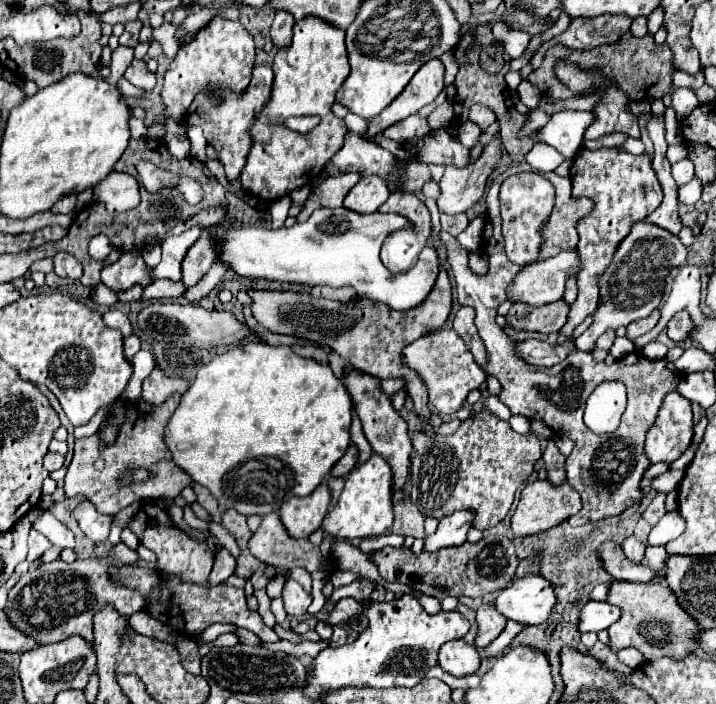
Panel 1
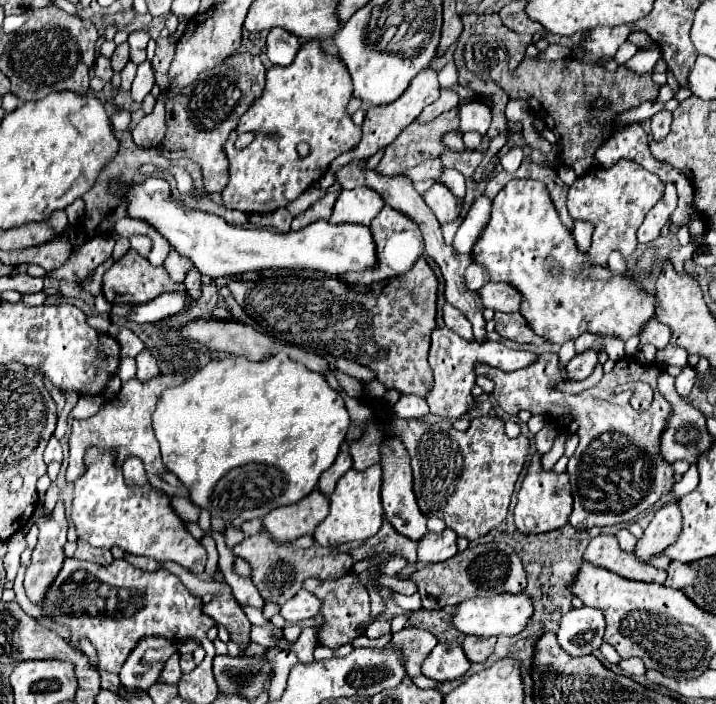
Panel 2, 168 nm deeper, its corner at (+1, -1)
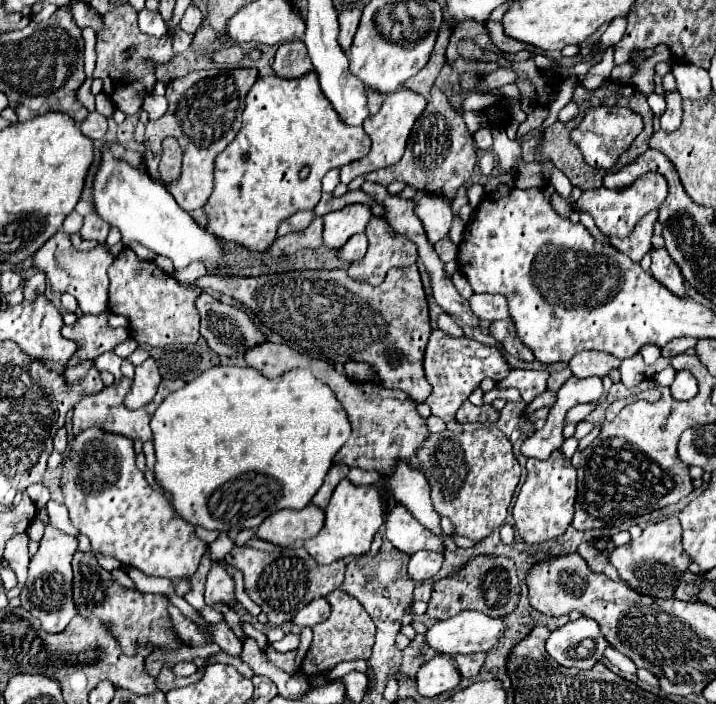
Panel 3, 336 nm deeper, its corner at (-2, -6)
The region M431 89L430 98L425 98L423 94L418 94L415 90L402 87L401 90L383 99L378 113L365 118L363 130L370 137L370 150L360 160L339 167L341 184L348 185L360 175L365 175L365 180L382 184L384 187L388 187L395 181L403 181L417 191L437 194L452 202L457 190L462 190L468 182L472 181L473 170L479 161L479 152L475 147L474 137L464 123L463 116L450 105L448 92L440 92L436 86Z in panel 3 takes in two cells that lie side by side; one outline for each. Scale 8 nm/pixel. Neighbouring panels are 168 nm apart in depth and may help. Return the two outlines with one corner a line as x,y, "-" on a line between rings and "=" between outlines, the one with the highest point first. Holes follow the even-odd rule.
436,86
431,89
430,98
427,98
428,105
424,113
416,119
401,160
396,165
365,174
365,180
382,184
384,187
395,181
403,181
417,191
437,194
452,202
457,190
462,190
472,181
473,170
479,161
479,152
463,116
450,105
448,92
440,92
=
404,87
394,94
389,94
385,97
378,113
369,115
363,123
363,130
366,131
371,140
368,154
358,161
339,167
340,183
348,185
357,176
369,174
373,170
381,170
381,168
387,168
387,166
396,165
404,155
406,143
410,137
412,128
415,126
416,119
420,114
424,113
427,105
428,99
423,94
418,94
415,90
409,90

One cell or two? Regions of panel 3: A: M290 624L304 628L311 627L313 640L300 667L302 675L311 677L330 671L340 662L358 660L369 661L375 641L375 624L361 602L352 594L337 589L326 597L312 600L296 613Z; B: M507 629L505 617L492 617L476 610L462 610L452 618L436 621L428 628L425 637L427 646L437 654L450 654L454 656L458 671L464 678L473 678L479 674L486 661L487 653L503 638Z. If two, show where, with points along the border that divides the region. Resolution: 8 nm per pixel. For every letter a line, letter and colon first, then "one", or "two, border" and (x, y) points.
A: two, border (325, 597), (330, 607), (329, 614), (322, 621), (310, 626)
B: two, border (486, 653), (484, 651), (474, 651), (471, 653), (457, 653), (454, 656)

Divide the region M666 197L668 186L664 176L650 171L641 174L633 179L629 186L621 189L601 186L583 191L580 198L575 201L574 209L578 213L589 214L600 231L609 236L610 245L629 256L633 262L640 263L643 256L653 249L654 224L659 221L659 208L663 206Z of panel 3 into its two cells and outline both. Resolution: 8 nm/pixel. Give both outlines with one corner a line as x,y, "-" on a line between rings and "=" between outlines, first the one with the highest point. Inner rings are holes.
658,172
641,174
629,186
621,189
611,189
601,186
582,192
582,195
575,201
574,209
578,213
589,214
596,226
606,236
616,238
628,238
632,231
641,222
642,217
652,210
659,209
668,197
668,186
664,176
=
659,209
652,210
642,217
641,222
632,231
628,238
609,237
610,245
617,248
620,253
629,256
633,262
640,263
643,256
653,249
652,237
654,235
654,224
658,222

